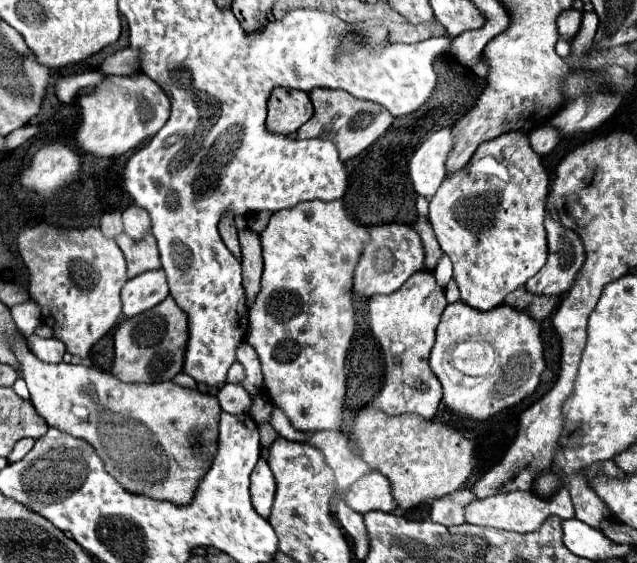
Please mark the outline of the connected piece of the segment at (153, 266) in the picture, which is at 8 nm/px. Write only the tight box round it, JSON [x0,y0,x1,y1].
[114,234,160,278]

